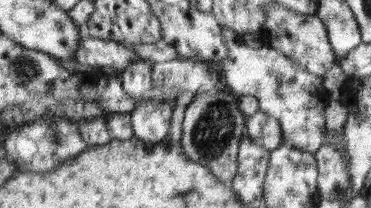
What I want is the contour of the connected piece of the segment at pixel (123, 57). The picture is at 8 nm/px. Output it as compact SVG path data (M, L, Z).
M81 37L76 49L76 61L92 68L113 67L115 73L127 69L132 63L142 61L133 50L133 45L126 46L115 41Z

